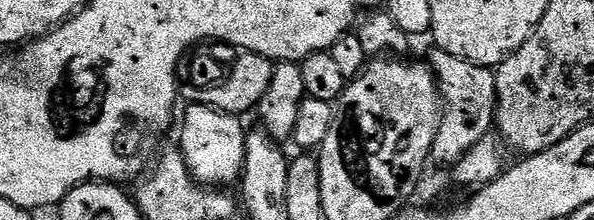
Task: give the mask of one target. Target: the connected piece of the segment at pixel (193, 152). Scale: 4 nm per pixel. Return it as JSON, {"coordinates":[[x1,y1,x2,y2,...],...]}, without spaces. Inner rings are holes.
{"coordinates":[[189,104,184,113,184,122,180,125,180,142,178,148,184,157,184,162,192,173,195,181,204,187,235,186,244,171,244,156,246,155,246,128,239,116,223,113,209,105]]}

